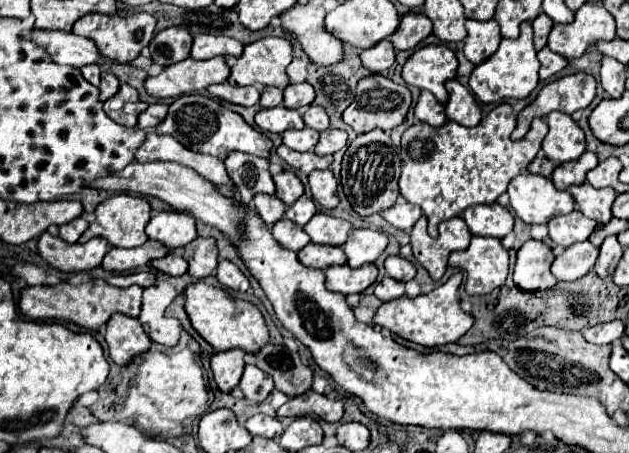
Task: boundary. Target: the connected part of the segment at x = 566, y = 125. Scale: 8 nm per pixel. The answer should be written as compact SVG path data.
M552 111L546 115L546 123L550 131L542 141L542 149L550 161L566 163L578 159L586 151L584 131L576 125L570 115Z

